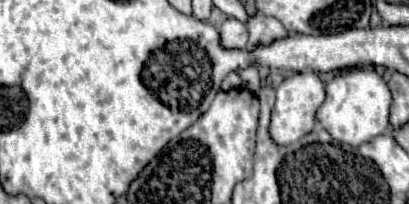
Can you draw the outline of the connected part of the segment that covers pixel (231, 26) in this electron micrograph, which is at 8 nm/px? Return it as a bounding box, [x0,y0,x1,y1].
[220,19,248,49]

